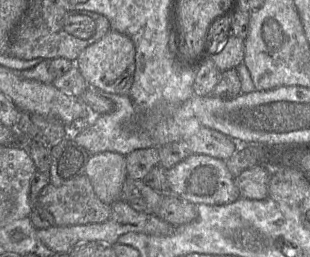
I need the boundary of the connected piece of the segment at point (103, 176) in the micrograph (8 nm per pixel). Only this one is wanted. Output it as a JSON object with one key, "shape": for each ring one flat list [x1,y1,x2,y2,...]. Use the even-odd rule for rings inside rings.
{"shape":[[112,151,93,154,87,162,86,175,97,197,105,204,112,205,119,200,128,177,126,157]]}

